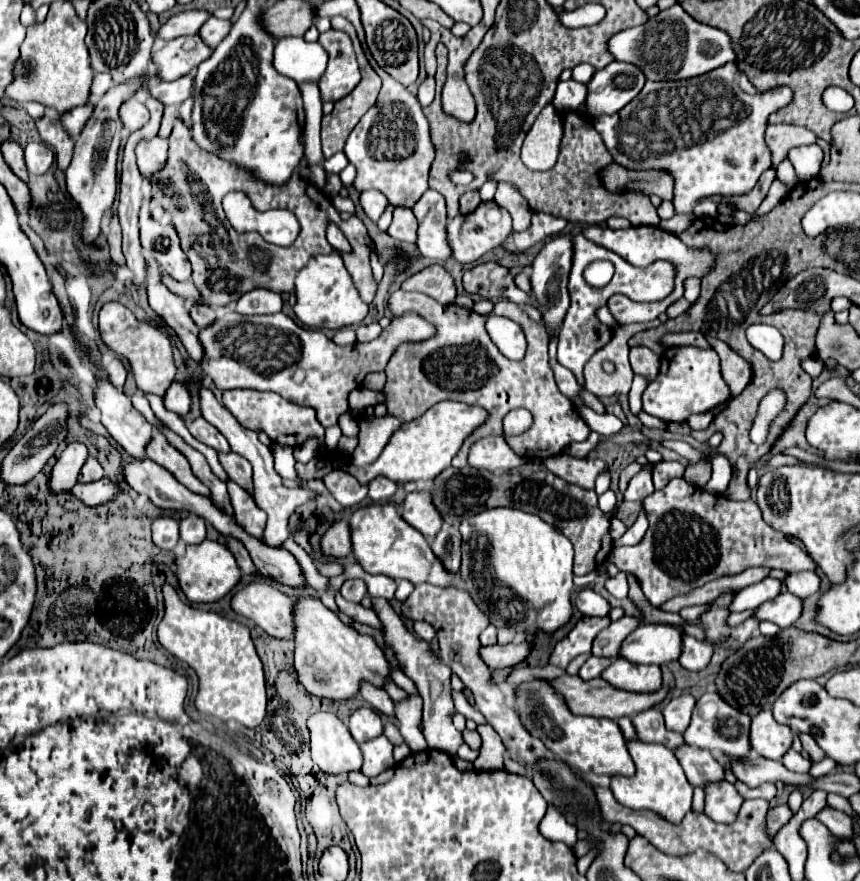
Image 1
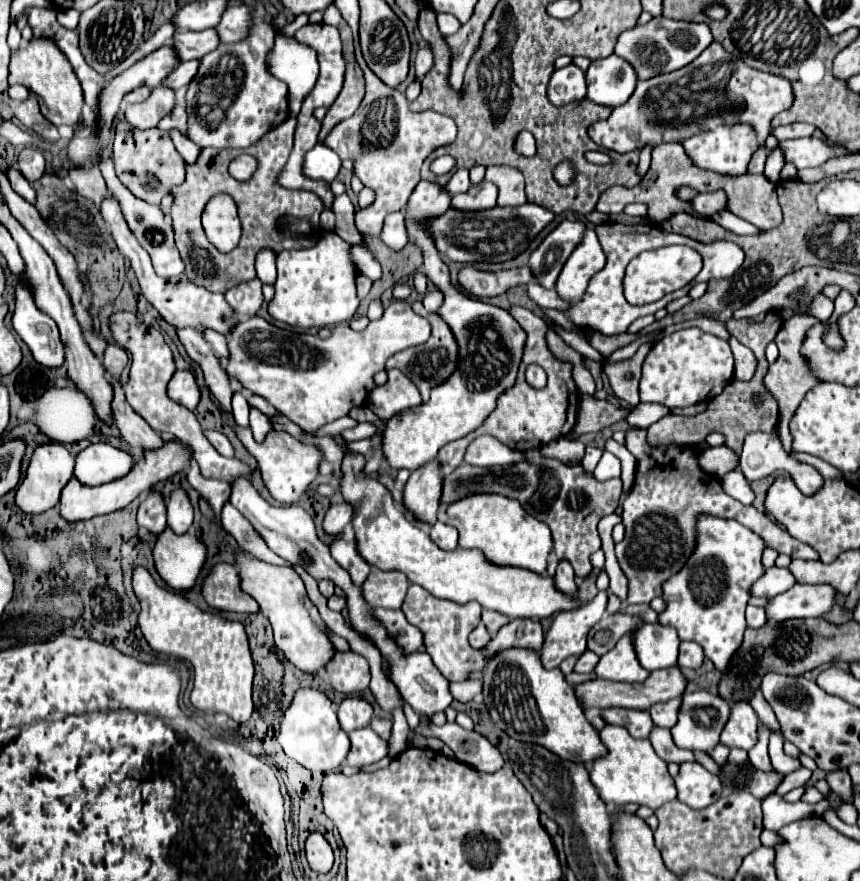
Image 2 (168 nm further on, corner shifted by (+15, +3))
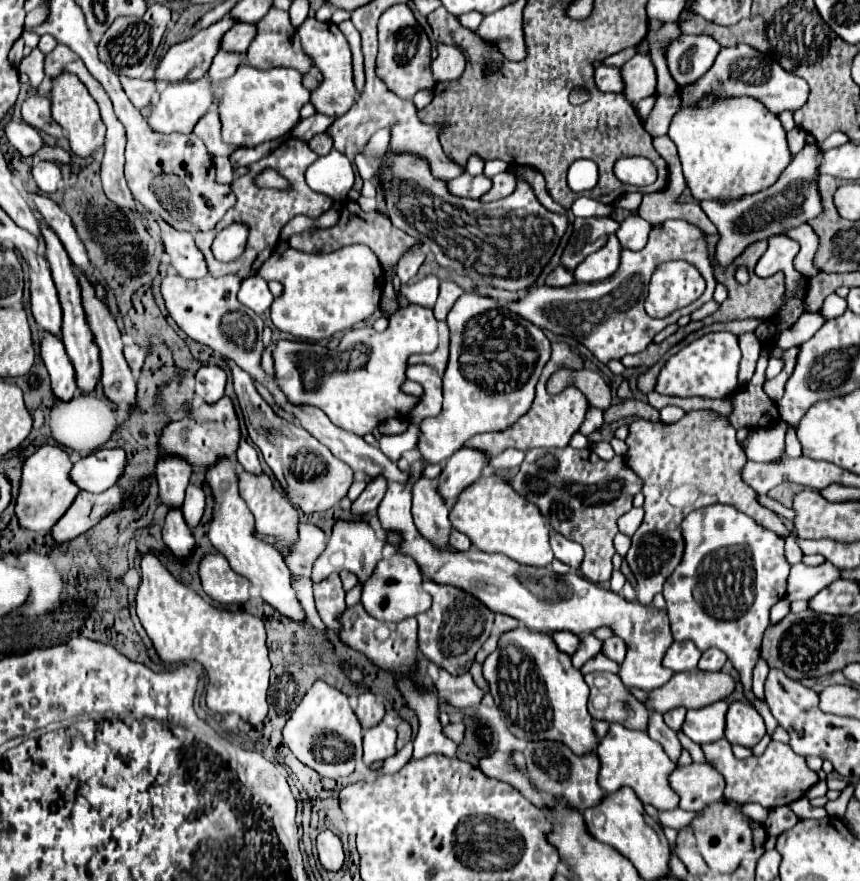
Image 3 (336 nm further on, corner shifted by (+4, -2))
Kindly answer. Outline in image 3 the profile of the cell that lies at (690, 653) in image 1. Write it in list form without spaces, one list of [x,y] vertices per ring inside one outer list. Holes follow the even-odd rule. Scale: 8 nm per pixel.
[[[710,648],[702,654],[700,662],[698,662],[698,668],[700,670],[712,670],[712,672],[718,672],[722,670],[722,666],[726,664],[726,654],[722,650],[716,650],[716,648]]]

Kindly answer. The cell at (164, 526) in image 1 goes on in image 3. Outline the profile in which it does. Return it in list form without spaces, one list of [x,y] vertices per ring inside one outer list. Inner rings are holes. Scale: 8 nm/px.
[[[160,454],[156,460],[156,480],[160,486],[160,502],[166,508],[180,508],[192,466],[174,454]]]

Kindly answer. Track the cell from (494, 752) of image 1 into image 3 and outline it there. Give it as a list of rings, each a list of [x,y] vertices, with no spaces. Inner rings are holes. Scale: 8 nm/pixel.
[[[450,723],[443,727],[443,733],[457,744],[463,741],[464,732],[465,726],[462,723]]]

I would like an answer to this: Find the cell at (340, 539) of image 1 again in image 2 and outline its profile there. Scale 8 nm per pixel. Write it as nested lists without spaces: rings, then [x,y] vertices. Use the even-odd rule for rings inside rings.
[[[345,501],[341,503],[335,503],[329,507],[329,511],[325,513],[325,519],[323,519],[323,531],[331,537],[337,537],[343,533],[345,525],[351,521],[353,517],[353,509],[351,505],[347,505]]]

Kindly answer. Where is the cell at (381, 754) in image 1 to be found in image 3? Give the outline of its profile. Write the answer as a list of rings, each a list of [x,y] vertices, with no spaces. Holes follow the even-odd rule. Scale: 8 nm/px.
[[[380,722],[368,730],[364,730],[364,764],[372,764],[378,760],[386,760],[396,754],[396,728]]]

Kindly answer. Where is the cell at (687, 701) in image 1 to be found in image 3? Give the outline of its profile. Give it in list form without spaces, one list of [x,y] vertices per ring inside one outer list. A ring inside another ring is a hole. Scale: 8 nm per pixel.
[[[678,706],[678,708],[672,708],[670,712],[664,714],[664,722],[666,722],[672,730],[680,730],[682,724],[684,724],[684,716],[686,716],[686,708],[684,708],[684,706]]]

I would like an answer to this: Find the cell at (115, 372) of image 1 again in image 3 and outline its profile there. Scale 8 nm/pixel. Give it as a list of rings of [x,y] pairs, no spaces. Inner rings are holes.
[[[132,344],[132,346],[126,346],[126,348],[124,348],[124,358],[126,358],[130,370],[134,372],[134,376],[140,374],[146,356],[148,356],[148,350],[142,348],[142,346],[138,346],[138,344]]]

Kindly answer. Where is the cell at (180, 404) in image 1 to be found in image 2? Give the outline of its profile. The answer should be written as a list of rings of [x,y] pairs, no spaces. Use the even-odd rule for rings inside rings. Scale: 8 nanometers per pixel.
[[[175,371],[169,381],[167,393],[169,399],[177,401],[179,405],[185,405],[187,409],[195,409],[199,403],[199,387],[189,371]]]

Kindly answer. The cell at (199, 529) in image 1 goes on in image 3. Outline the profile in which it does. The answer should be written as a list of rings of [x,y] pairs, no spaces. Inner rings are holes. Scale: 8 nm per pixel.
[[[190,484],[188,490],[186,490],[186,500],[182,504],[182,514],[184,514],[186,524],[190,528],[198,526],[202,512],[204,512],[204,492],[202,492],[202,488]]]

